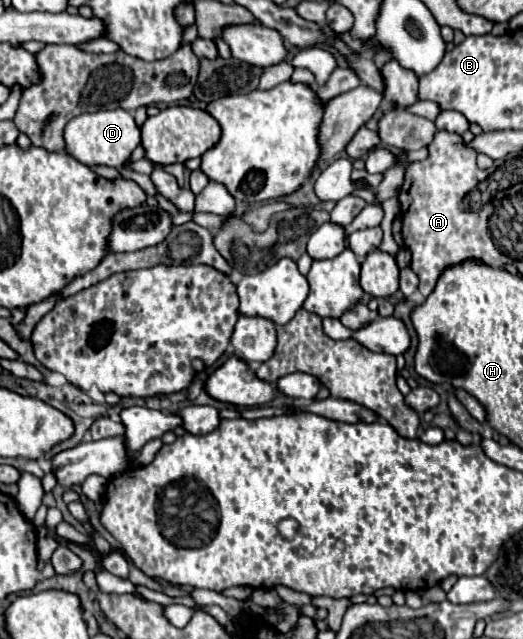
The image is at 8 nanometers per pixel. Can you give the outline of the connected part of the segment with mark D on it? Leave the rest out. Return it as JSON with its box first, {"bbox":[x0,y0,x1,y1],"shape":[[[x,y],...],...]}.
{"bbox":[65,108,141,168],"shape":[[[115,108],[115,110],[99,110],[93,114],[89,112],[79,114],[73,120],[69,120],[69,124],[65,126],[65,144],[67,152],[87,166],[105,164],[119,168],[125,164],[129,154],[141,144],[141,136],[133,116],[123,108]]]}

